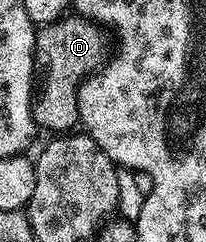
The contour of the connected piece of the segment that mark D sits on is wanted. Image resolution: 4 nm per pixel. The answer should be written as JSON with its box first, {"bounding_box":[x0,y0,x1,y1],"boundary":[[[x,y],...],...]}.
{"bounding_box":[33,16,107,132],"boundary":[[[66,16],[38,29],[38,59],[45,61],[46,58],[49,61],[45,83],[42,86],[40,83],[33,108],[33,121],[42,131],[69,132],[78,125],[80,112],[77,93],[86,79],[98,73],[107,62],[104,33],[106,31],[94,19],[80,16]]]}

